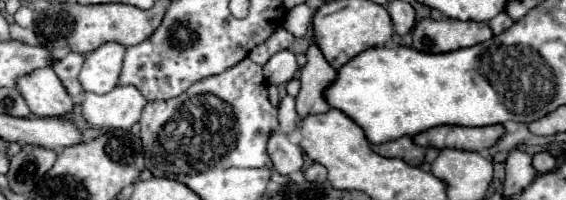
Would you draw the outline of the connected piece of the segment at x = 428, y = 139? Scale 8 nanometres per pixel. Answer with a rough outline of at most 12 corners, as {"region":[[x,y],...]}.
{"region":[[440,125],[414,143],[434,149],[482,151],[504,133],[502,125]]}

